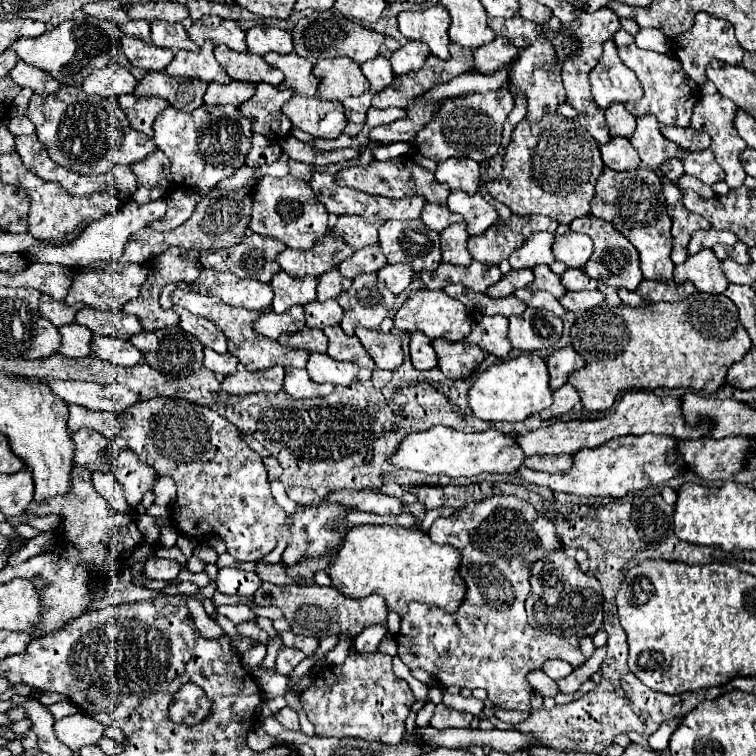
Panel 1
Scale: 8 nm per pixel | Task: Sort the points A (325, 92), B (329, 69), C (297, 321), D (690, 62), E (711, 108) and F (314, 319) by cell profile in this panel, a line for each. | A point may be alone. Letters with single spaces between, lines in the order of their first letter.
A B
C
D
E
F

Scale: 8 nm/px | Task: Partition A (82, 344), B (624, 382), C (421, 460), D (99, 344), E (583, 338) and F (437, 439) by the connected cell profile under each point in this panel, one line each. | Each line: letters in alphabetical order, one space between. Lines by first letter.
A
B E
C F
D

